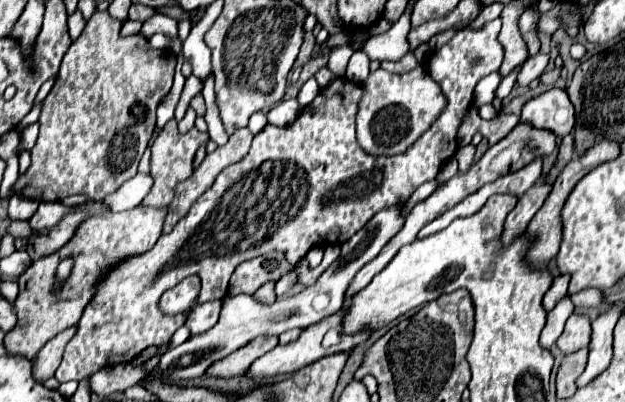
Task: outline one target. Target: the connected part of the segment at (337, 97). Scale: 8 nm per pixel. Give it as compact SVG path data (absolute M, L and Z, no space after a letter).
M499 19L489 21L483 27L461 29L441 49L429 53L425 61L425 69L433 77L433 81L441 87L447 99L447 105L443 113L437 117L437 121L401 155L373 157L359 147L355 137L355 115L357 115L357 97L361 95L361 89L357 89L357 83L351 83L345 77L335 79L329 87L321 89L319 95L313 99L313 103L303 107L295 123L287 127L267 125L259 135L253 137L249 153L241 161L225 167L217 175L215 183L191 205L189 213L173 227L171 233L161 235L153 249L149 249L141 257L133 257L129 265L121 265L121 269L113 269L113 273L109 273L109 277L97 289L97 297L93 299L93 303L85 307L85 313L77 323L77 335L65 347L63 361L55 373L55 379L59 383L81 381L103 367L131 363L131 359L137 357L137 353L141 353L151 345L159 347L167 343L173 337L173 333L185 325L187 313L165 315L159 309L159 299L167 289L175 287L181 279L189 275L199 275L201 291L199 291L197 303L223 299L227 295L229 279L235 267L241 265L243 261L259 257L269 251L283 251L287 261L295 265L301 257L307 255L311 247L315 247L321 241L329 241L331 245L345 243L375 213L379 213L381 209L387 209L389 205L395 205L397 201L403 201L421 183L435 179L437 173L441 171L441 165L449 161L459 149L457 129L463 121L463 113L471 107L473 89L477 81L497 71L501 65L503 49L501 45L497 45L499 29L501 29Z

